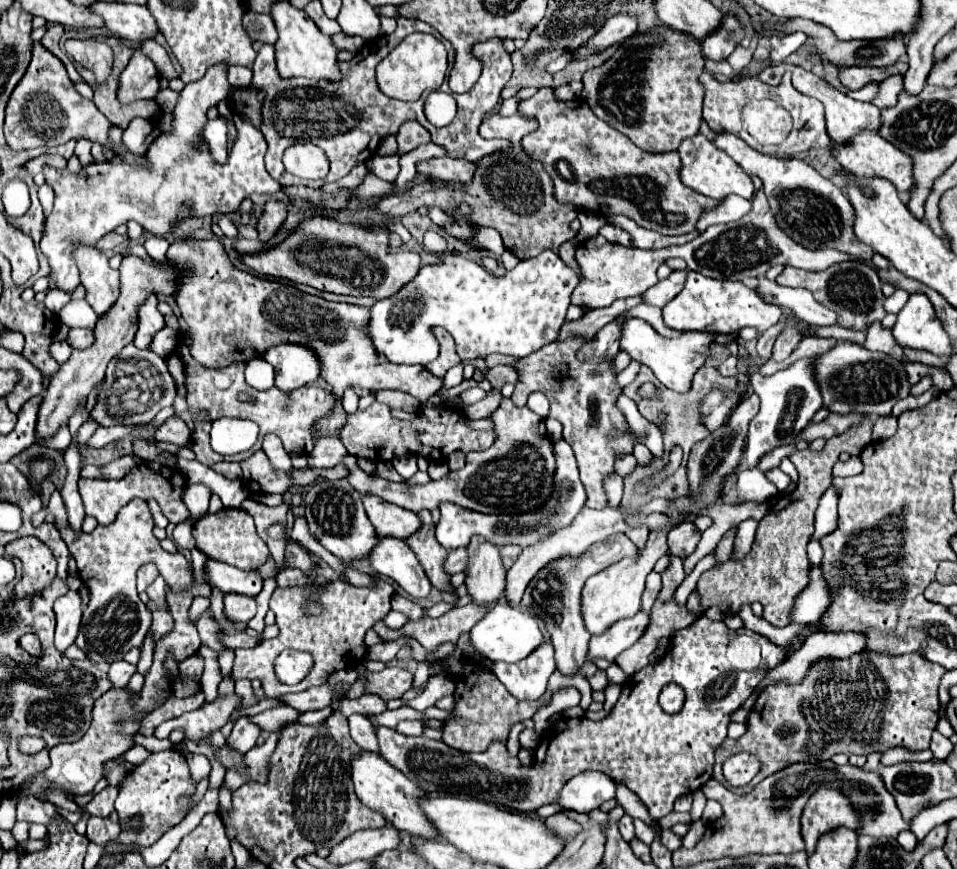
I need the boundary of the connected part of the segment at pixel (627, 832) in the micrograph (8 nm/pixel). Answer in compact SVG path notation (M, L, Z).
M624 815L624 817L620 819L620 823L618 823L620 833L622 833L622 837L624 837L626 841L634 839L634 823L632 823L632 821L634 821L634 819L632 819L630 815Z

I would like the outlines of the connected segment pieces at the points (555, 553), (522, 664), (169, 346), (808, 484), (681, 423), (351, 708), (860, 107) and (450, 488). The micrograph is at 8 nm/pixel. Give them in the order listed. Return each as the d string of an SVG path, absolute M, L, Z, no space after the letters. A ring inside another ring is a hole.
M584 507L578 515L576 515L576 519L574 519L574 523L570 525L570 527L566 527L566 529L562 529L562 531L556 531L554 535L550 535L548 539L544 539L544 541L540 541L540 543L536 543L534 547L526 547L524 551L522 551L522 555L516 559L516 563L506 571L506 589L504 589L504 593L506 593L506 603L510 603L510 605L518 605L520 603L520 599L522 599L522 593L524 593L524 589L526 589L526 585L532 581L532 577L540 571L540 569L544 569L546 565L550 565L552 561L556 561L556 559L562 559L562 557L580 557L592 543L596 543L596 541L602 541L602 539L608 539L610 535L616 535L616 533L626 533L640 549L646 545L646 541L648 541L648 529L646 527L638 527L638 529L632 529L632 527L628 527L626 523L624 523L624 517L626 517L628 513L624 513L622 509L600 509L600 511L596 511L596 509L590 509L590 507Z
M544 641L536 651L518 663L494 663L494 675L506 685L506 689L524 701L534 701L546 691L548 677L556 671L554 649Z
M165 326L157 332L150 344L150 350L162 358L167 358L179 343L179 332Z
M866 419L866 423L860 423L858 427L852 427L850 431L828 439L822 451L804 449L796 451L790 457L798 469L798 487L778 499L778 503L772 507L774 511L768 511L760 519L756 539L748 557L738 563L728 561L720 569L710 569L702 573L696 589L702 597L704 609L718 607L724 615L734 615L744 603L752 605L754 601L760 601L764 605L764 619L768 623L776 627L784 627L790 623L788 611L792 599L808 583L810 563L806 557L806 545L810 541L810 535L814 533L814 511L818 507L818 499L832 483L832 465L838 461L838 455L842 451L860 453L862 447L870 443L870 433L872 421Z
M642 365L638 377L636 377L628 387L624 387L622 393L624 393L626 397L630 397L630 399L636 401L638 411L642 413L642 417L646 417L648 421L652 421L654 425L660 427L660 433L662 433L662 437L664 437L666 449L670 449L672 445L678 443L678 445L682 445L684 455L688 455L688 453L690 453L690 447L692 447L694 443L702 441L704 437L708 437L708 435L712 433L712 431L702 423L700 403L702 403L702 401L706 399L706 395L708 395L710 391L714 391L714 389L718 389L718 391L722 391L722 393L734 393L734 391L738 391L738 379L736 379L736 377L724 377L724 375L720 375L720 371L714 369L714 367L700 367L700 369L696 371L696 375L694 375L694 381L692 381L690 391L686 391L686 393L674 393L674 391L670 391L668 387L662 387L662 385L658 383L658 379L656 379L656 375L650 371L650 367ZM644 381L654 381L654 383L660 387L660 395L658 395L656 399L642 399L642 397L636 395L638 385L642 385Z
M364 693L358 699L343 699L340 701L340 710L346 717L354 713L360 713L360 715L376 715L376 713L386 711L386 701L382 697L378 697L378 695Z
M790 63L770 65L768 69L764 69L764 71L758 75L758 79L764 81L764 83L770 83L770 85L778 85L780 79L782 79L782 75L784 75L786 71L792 73L792 85L794 85L798 91L802 91L802 93L806 93L806 95L816 97L818 101L822 101L824 111L826 111L826 125L828 125L828 129L830 129L830 137L836 139L838 143L844 143L844 139L850 139L852 133L858 133L858 131L862 131L862 129L878 131L878 127L880 127L880 109L878 109L876 105L866 103L866 101L856 101L856 99L848 97L846 93L834 89L834 87L828 85L824 79L816 77L814 73L810 73L810 71L802 69L802 67L796 67L796 65L790 65Z
M502 397L498 409L492 411L490 415L490 421L494 423L496 441L486 451L468 453L466 465L462 467L462 471L450 471L446 477L438 481L408 487L386 479L372 479L356 465L356 459L352 455L346 455L342 459L342 463L348 469L346 481L354 485L354 489L360 493L374 493L384 501L414 513L422 509L434 511L444 501L456 503L480 513L522 513L532 507L538 507L546 497L546 493L550 493L552 473L554 473L552 441L546 435L544 419L532 413L530 409L516 407L510 397Z

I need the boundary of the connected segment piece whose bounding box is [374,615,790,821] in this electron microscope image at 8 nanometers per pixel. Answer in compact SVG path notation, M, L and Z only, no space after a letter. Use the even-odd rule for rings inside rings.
M706 615L686 629L680 629L658 665L644 667L624 681L620 699L606 719L592 723L586 717L564 717L546 729L544 735L540 735L532 767L522 767L518 757L510 757L502 743L492 743L484 753L470 755L442 741L422 735L406 737L396 729L378 725L374 731L380 755L424 793L474 795L474 799L486 799L486 803L498 803L522 813L556 803L564 783L574 775L588 769L602 771L634 791L650 811L650 817L658 821L672 811L678 797L700 789L710 779L714 749L718 749L726 737L730 713L738 709L764 675L774 669L768 663L780 665L788 657L790 649L776 647L768 641L768 653L764 653L762 665L752 671L736 671L726 659L728 643L734 635L736 631L728 629L724 621L712 621ZM668 683L680 685L686 693L686 705L676 715L668 715L658 705L658 693Z

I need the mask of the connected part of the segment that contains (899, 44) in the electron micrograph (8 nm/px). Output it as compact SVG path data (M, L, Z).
M790 19L788 23L784 23L782 27L778 27L780 31L786 33L794 33L794 31L804 31L808 37L812 37L812 45L814 49L820 53L820 57L836 67L850 67L850 65L870 65L870 67L888 67L894 65L902 55L906 55L906 41L902 39L902 35L894 35L894 37L886 37L886 39L874 39L874 41L840 41L836 39L836 35L820 25L814 23L810 19Z

